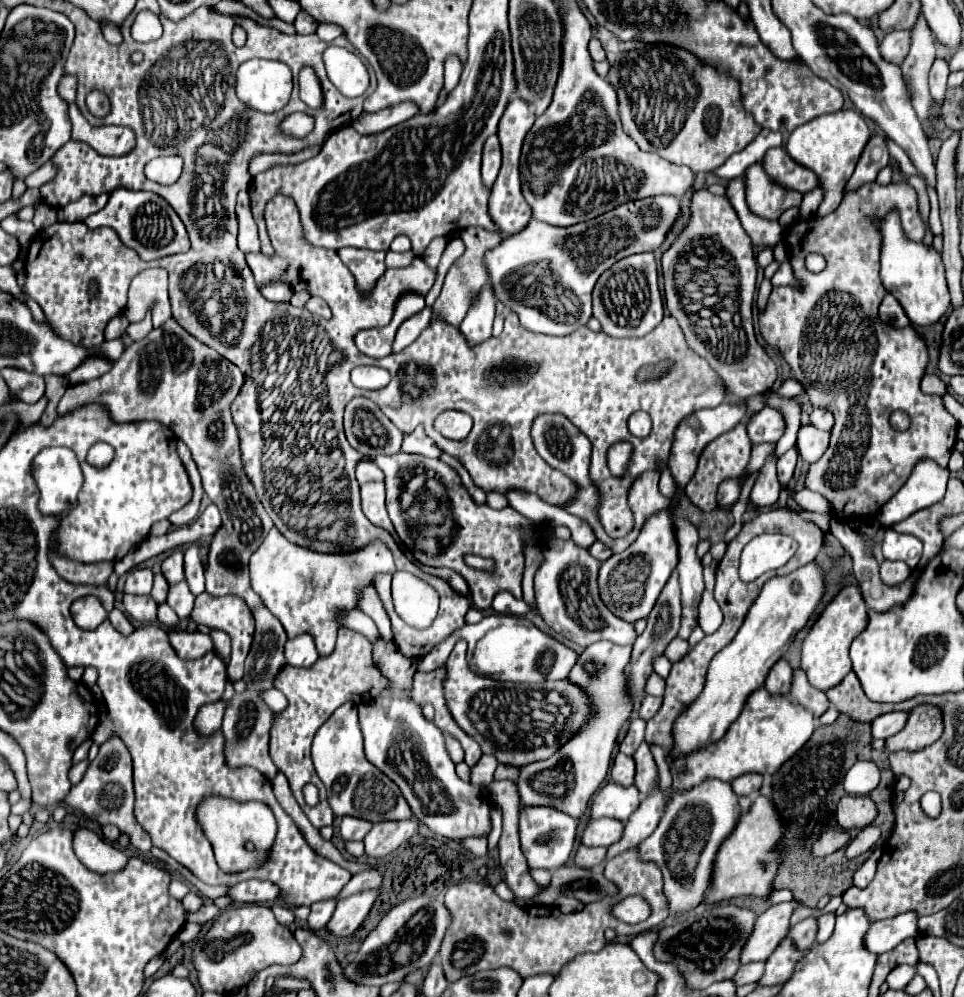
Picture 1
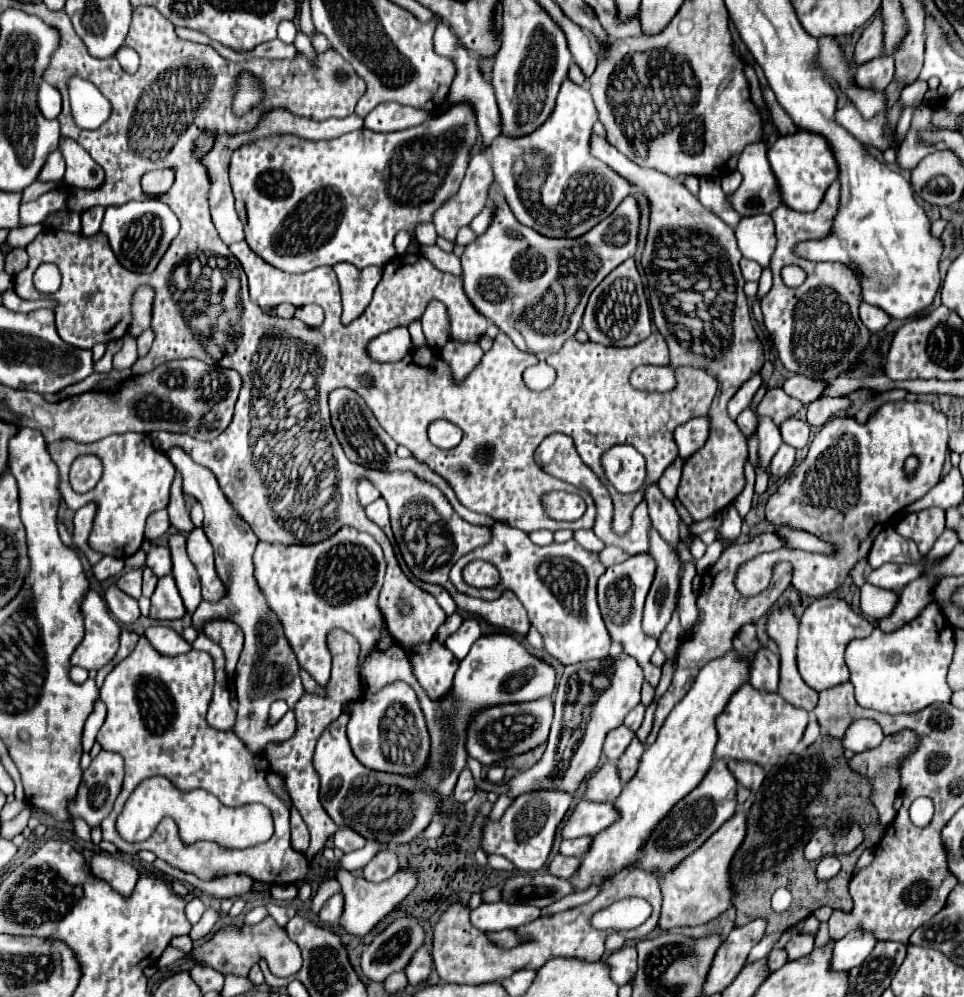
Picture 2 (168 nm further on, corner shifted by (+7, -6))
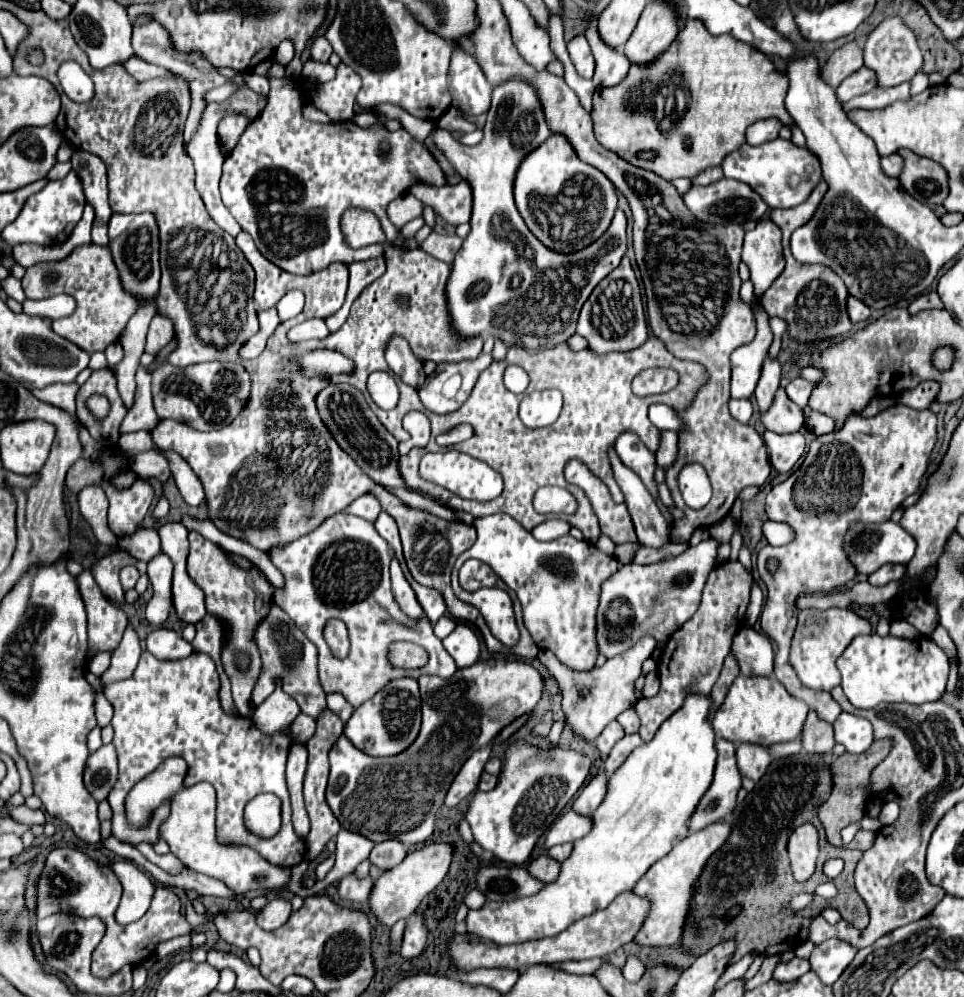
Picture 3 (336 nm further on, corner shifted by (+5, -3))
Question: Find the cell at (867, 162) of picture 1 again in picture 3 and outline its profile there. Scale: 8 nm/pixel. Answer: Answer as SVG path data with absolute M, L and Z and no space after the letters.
M917 73L911 79L911 95L917 95L929 87L929 75L927 73Z

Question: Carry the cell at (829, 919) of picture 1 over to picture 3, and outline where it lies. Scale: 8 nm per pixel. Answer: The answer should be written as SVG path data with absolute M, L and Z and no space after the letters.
M793 957L781 965L777 965L775 973L773 973L773 979L777 981L797 981L801 975L805 975L809 971L809 959L799 959L799 957Z

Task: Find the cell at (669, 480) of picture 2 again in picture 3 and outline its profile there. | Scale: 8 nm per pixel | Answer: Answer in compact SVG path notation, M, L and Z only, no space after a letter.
M663 431L663 435L661 435L661 447L659 447L659 451L657 451L657 465L661 467L661 469L667 469L667 467L671 467L673 463L675 463L675 459L677 459L677 433L673 433L673 431Z

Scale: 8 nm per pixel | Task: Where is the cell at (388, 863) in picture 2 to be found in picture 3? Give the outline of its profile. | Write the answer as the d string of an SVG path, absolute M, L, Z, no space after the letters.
M383 841L383 843L377 843L369 855L369 861L371 865L387 871L387 869L393 869L395 865L399 865L407 855L407 847L399 841Z

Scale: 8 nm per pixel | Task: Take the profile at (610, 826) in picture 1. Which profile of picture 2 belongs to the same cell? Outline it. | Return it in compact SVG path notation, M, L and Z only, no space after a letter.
M575 838L575 840L563 840L559 846L559 852L563 856L583 856L587 852L591 838Z

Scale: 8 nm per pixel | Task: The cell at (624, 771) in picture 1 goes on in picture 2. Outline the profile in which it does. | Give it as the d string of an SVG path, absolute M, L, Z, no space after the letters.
M607 762L587 778L585 800L591 800L591 802L615 802L615 798L619 794L621 794L621 780L619 780L615 764Z

